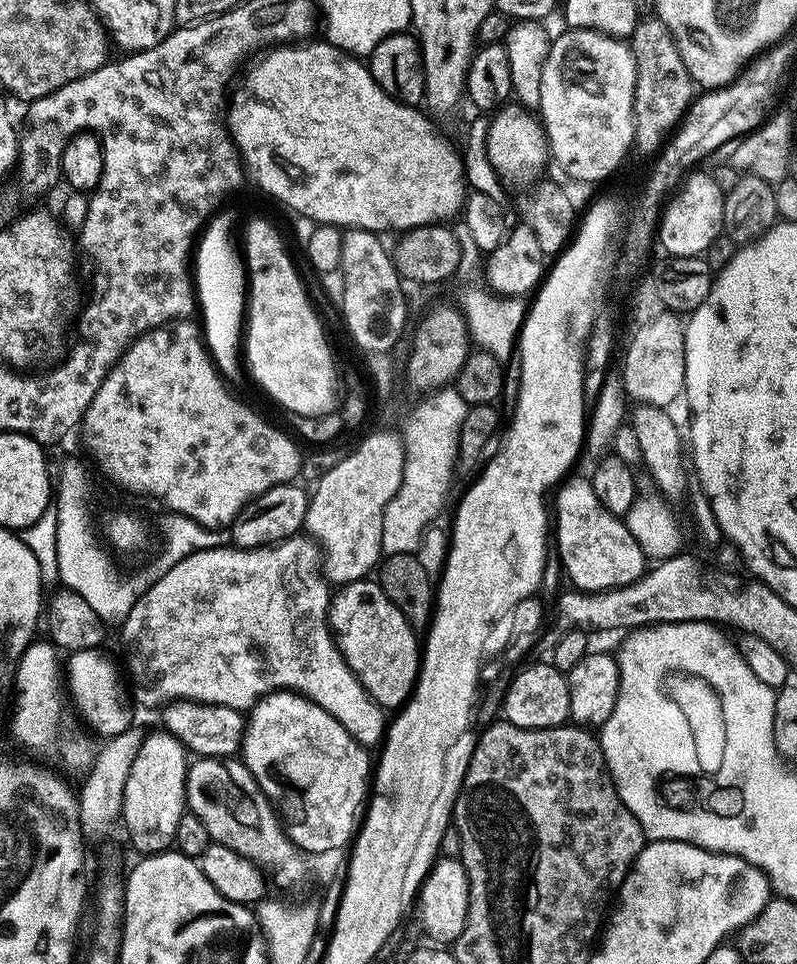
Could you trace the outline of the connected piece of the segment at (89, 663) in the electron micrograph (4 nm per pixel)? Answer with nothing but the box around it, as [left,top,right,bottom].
[66,648,134,738]

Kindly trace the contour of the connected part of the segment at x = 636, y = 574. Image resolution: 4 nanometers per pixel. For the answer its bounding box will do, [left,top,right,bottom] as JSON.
[554,477,648,592]

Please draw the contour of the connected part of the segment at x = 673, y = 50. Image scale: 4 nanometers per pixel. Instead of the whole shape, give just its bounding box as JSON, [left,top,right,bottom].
[630,16,696,155]

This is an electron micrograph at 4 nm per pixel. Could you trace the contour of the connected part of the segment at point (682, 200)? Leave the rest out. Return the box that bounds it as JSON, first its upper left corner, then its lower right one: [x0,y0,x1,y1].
[658,171,725,257]

